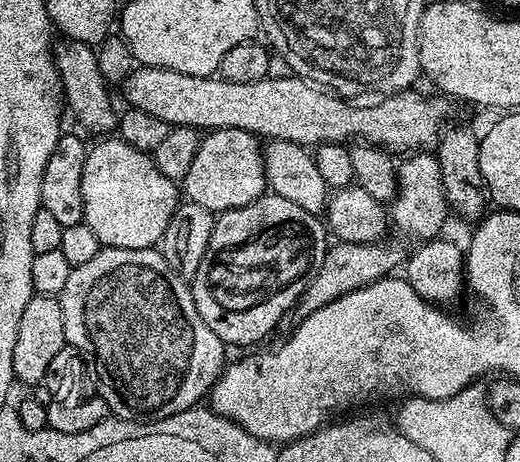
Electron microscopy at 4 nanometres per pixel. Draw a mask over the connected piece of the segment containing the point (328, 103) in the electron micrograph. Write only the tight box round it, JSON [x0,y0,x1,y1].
[122,66,444,150]

